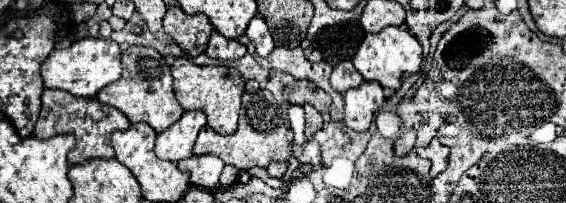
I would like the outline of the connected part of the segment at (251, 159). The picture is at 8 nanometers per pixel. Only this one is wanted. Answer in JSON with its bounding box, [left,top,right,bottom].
[194,90,292,170]

